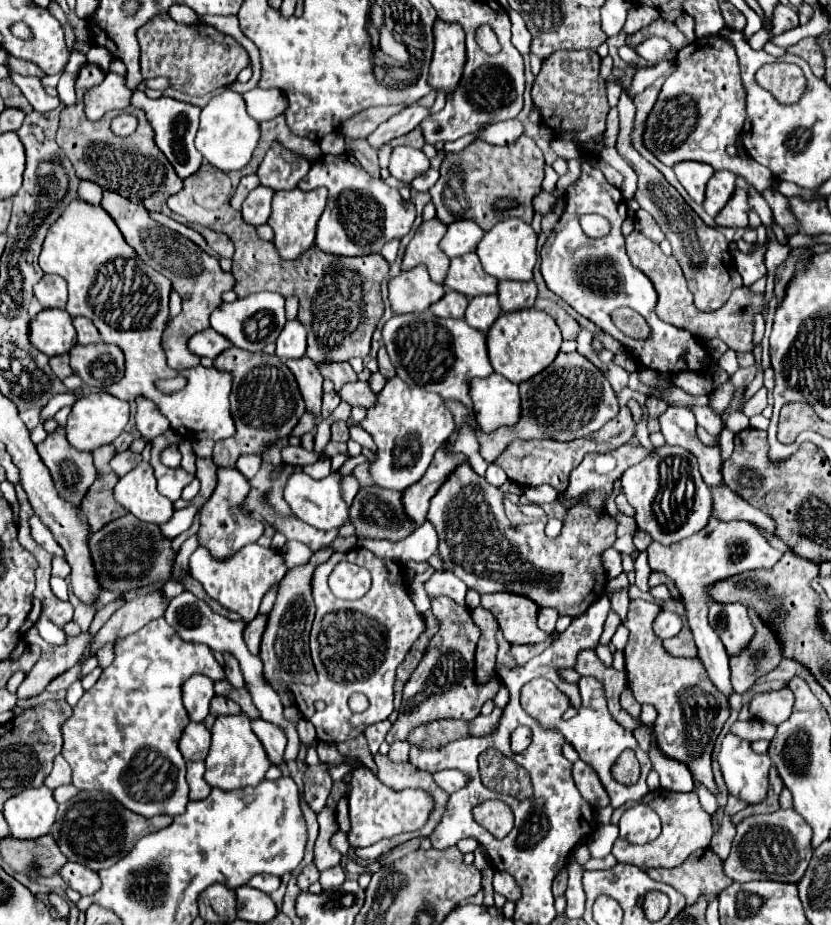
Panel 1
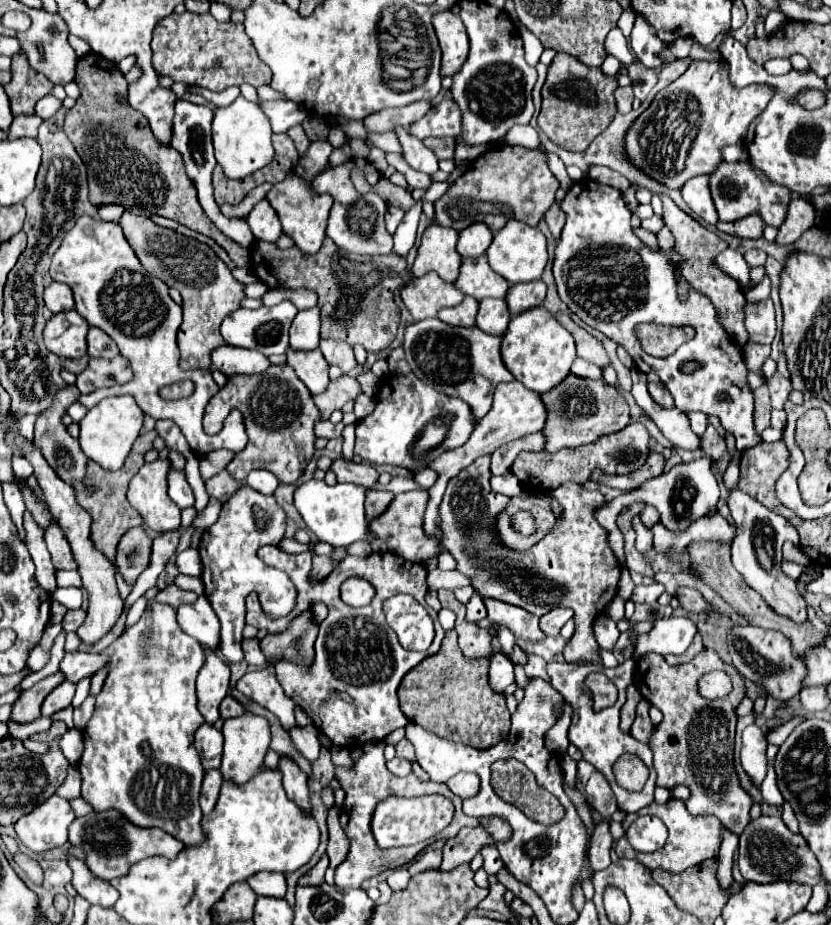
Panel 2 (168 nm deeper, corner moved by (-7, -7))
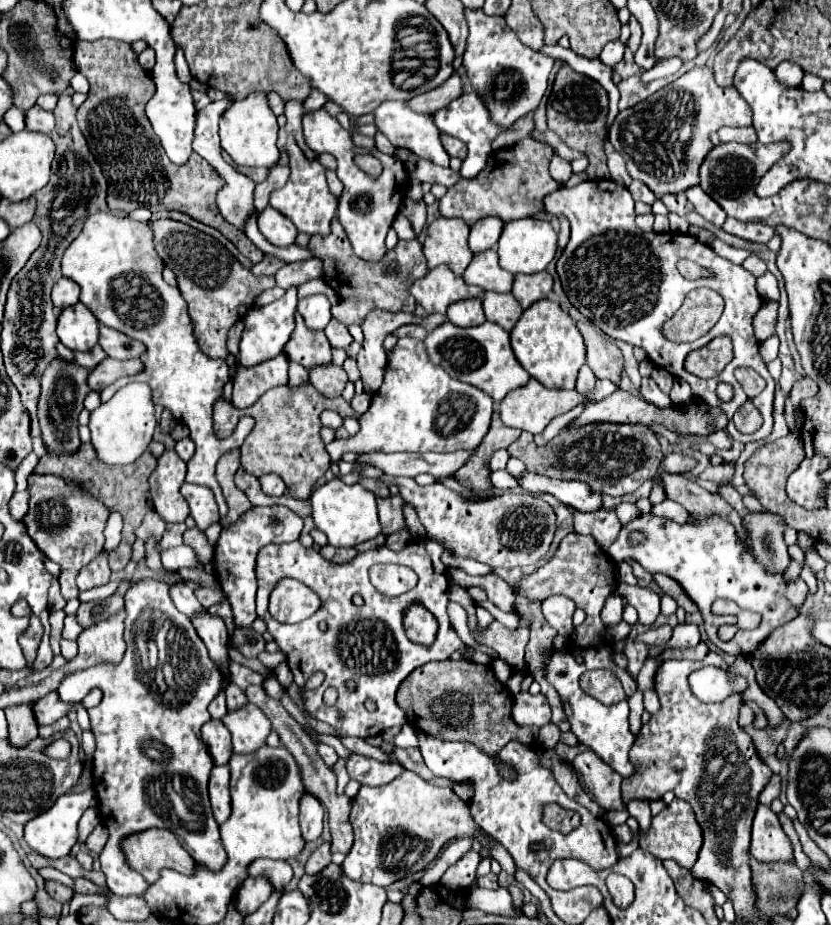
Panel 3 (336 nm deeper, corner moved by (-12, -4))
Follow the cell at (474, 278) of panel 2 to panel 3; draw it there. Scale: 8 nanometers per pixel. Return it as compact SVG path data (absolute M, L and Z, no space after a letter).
M494 249L476 253L468 269L464 271L464 281L470 285L478 285L484 291L500 291L508 293L512 289L514 275L498 265L498 253Z

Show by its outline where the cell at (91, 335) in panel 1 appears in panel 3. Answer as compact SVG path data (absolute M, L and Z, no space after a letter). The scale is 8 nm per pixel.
M100 325L100 341L98 343L108 353L108 357L120 359L120 361L140 357L146 351L146 345L142 345L140 341L130 339L128 335L124 335L116 329L104 327L104 325Z

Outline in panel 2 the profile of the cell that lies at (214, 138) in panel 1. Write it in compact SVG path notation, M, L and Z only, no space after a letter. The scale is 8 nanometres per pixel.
M239 96L233 104L215 110L213 148L215 148L215 160L223 168L227 178L249 176L273 160L269 120L255 102L249 102L243 96Z

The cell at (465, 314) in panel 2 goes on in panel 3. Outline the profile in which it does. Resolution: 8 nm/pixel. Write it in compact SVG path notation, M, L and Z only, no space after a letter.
M468 299L468 301L456 301L448 307L448 321L458 327L474 327L486 321L482 311L480 299Z

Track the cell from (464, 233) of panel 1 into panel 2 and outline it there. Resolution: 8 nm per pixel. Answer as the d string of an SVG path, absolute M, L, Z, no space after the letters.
M473 224L459 232L457 252L463 258L477 258L483 256L493 240L493 232L485 224Z

